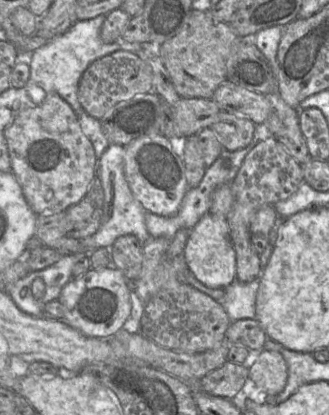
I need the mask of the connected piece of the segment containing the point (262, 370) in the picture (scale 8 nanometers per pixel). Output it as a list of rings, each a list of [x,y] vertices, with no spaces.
[[[261,350],[249,368],[249,379],[267,394],[279,394],[287,381],[287,364],[280,352]]]

